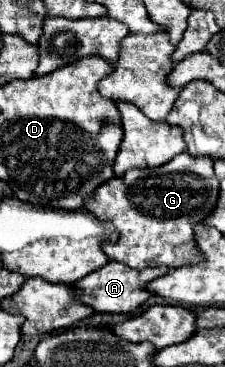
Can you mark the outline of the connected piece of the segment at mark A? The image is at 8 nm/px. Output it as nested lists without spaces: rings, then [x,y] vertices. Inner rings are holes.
[[[109,261],[105,267],[85,275],[85,279],[77,281],[73,287],[77,293],[81,293],[81,301],[89,303],[89,307],[93,307],[99,313],[135,313],[149,297],[153,297],[151,291],[147,291],[147,285],[165,275],[169,269],[167,267],[153,267],[153,269],[131,269],[119,261]]]

